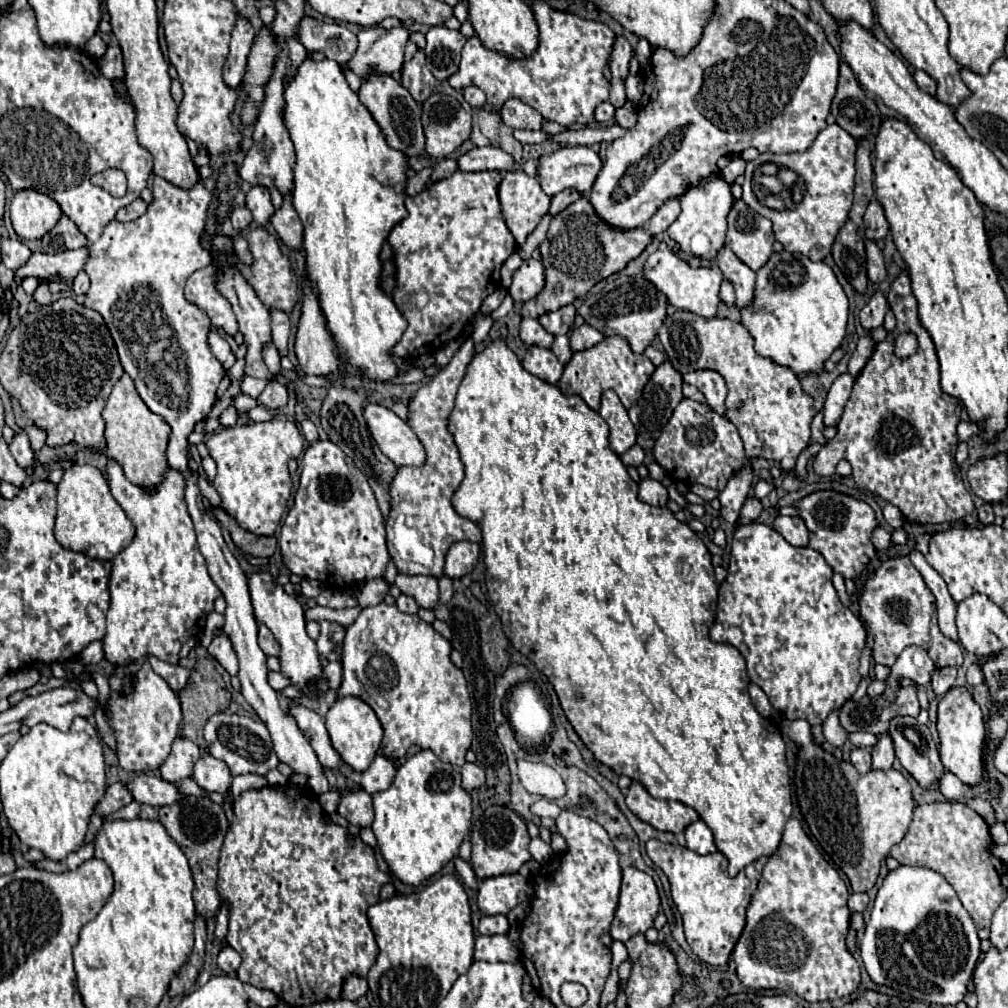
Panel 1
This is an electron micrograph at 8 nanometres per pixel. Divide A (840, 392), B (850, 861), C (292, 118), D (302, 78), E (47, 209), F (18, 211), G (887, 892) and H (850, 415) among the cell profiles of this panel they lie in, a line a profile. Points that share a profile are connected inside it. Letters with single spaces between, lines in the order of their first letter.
A
B
C D
E F
G
H

